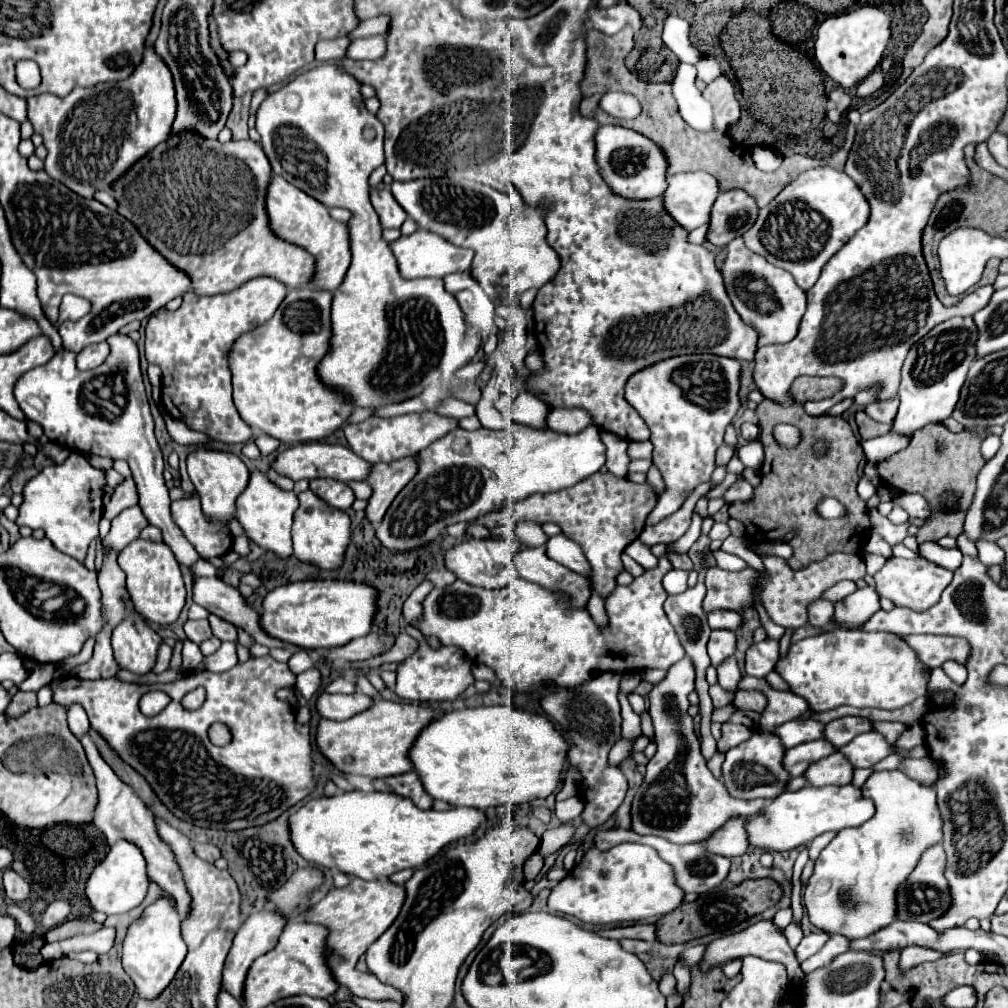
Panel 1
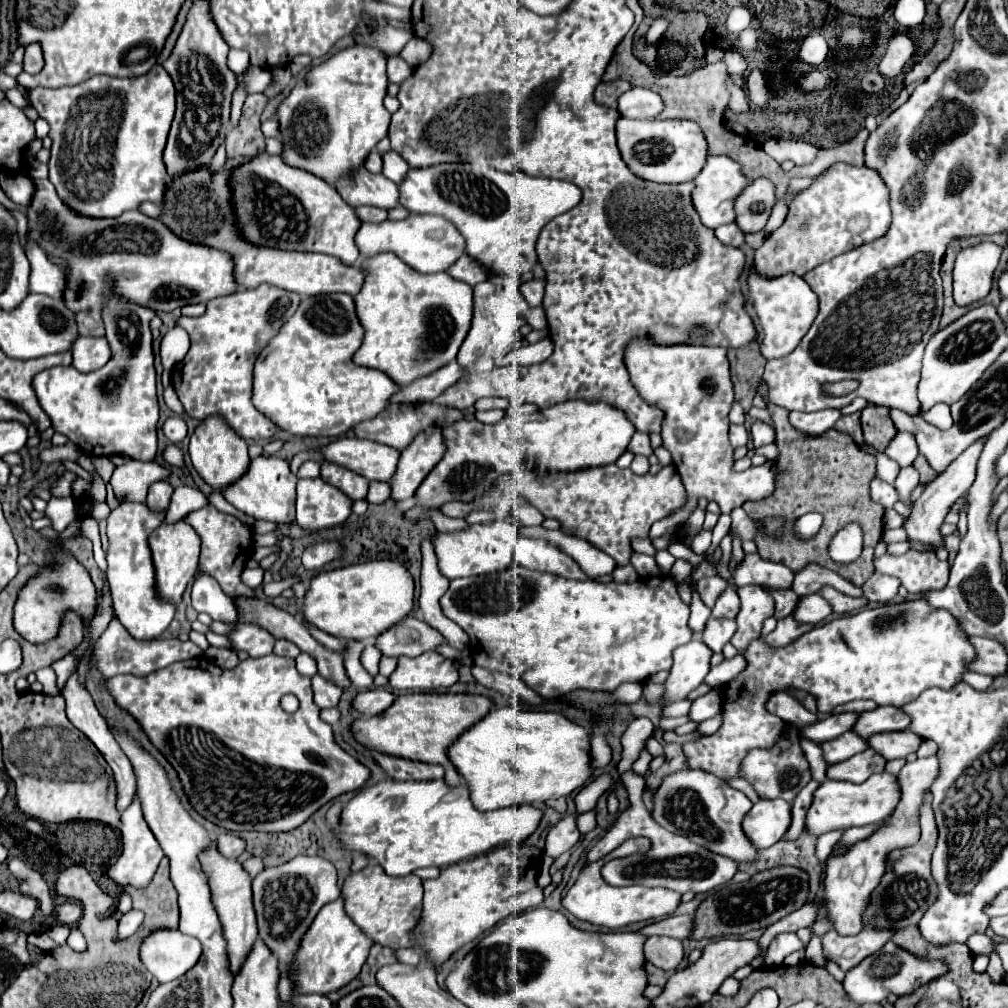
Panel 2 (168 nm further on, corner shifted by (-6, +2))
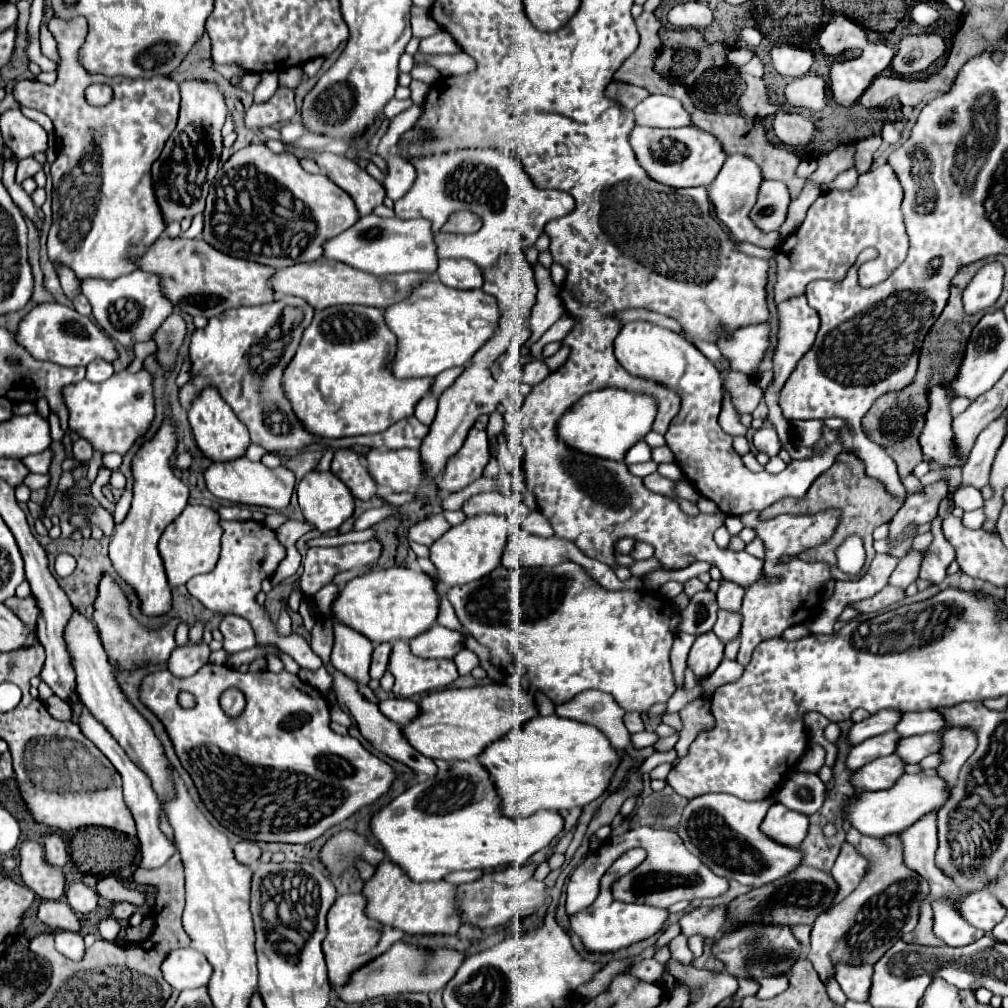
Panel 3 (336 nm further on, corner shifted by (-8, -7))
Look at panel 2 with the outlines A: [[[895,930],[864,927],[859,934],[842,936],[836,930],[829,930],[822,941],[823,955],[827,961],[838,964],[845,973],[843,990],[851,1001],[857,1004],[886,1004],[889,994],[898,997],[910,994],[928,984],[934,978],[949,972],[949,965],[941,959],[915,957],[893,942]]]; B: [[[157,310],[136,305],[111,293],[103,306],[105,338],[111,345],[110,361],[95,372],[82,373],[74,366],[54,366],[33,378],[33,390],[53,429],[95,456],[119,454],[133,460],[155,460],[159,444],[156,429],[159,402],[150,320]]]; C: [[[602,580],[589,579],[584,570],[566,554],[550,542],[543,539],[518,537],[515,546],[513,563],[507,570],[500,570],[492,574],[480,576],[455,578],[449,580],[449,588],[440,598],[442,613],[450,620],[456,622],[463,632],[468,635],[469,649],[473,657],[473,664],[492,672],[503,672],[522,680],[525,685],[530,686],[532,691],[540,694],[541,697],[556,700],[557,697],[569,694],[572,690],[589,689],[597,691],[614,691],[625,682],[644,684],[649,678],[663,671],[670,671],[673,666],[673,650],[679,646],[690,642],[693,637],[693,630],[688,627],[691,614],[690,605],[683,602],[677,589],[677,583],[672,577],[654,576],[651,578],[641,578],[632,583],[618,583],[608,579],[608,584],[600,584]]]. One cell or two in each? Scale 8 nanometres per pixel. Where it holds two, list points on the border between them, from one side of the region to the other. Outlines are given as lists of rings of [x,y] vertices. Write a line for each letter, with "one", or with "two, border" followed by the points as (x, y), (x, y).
A: two, border (890, 939), (874, 953), (867, 955), (845, 973)
B: one
C: two, border (513, 563), (566, 578), (588, 579)

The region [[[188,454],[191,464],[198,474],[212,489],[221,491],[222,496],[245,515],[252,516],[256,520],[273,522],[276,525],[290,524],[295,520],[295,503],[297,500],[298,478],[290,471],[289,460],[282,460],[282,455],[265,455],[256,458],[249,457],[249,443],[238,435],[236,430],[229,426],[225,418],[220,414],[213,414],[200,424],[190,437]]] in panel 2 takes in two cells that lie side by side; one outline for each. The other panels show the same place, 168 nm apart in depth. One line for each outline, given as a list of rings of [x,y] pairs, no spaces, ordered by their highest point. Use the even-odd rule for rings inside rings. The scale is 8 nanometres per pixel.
[[[213,414],[200,424],[190,437],[188,454],[191,464],[212,489],[223,491],[226,486],[240,479],[249,468],[249,443],[229,426],[220,414]]]
[[[264,453],[256,458],[250,459],[248,470],[243,476],[232,482],[221,491],[222,496],[235,506],[237,510],[244,512],[245,515],[252,516],[256,520],[273,522],[276,525],[290,524],[295,520],[295,503],[297,500],[297,481],[298,478],[290,471],[289,460],[282,460],[282,455],[265,455]]]

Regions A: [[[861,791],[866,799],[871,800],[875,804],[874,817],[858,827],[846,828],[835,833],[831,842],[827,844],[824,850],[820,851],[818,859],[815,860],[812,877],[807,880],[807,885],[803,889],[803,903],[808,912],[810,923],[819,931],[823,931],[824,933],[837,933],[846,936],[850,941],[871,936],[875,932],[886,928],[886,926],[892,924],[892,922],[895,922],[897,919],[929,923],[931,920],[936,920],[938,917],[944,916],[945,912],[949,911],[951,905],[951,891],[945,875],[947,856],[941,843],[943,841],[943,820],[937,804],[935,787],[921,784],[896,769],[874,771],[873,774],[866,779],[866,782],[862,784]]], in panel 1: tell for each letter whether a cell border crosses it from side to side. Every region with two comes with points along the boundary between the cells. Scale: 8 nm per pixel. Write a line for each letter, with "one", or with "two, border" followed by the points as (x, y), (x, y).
A: two, border (940, 843), (931, 845), (921, 854), (915, 868), (897, 890), (897, 918)

